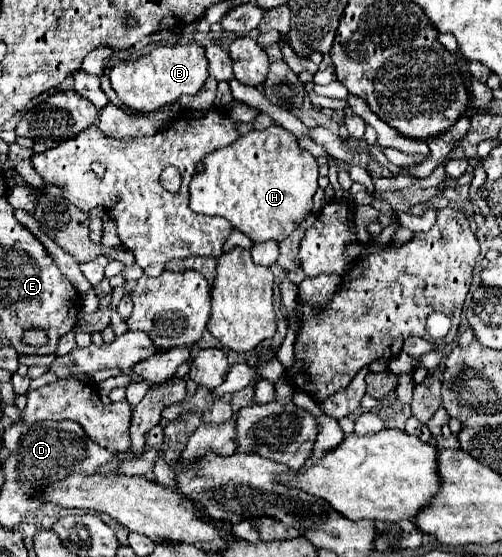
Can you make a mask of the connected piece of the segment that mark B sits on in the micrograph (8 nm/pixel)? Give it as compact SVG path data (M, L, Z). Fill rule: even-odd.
M199 43L159 45L139 59L121 59L109 71L109 81L119 101L135 111L155 111L181 95L195 95L207 79L207 57Z

